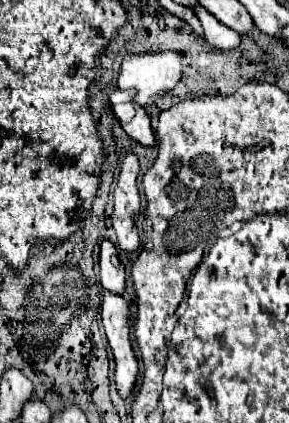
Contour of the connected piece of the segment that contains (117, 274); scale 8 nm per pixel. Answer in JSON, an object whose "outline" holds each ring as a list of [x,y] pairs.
{"outline":[[[108,238],[100,244],[100,282],[114,294],[124,292],[124,266],[118,260],[116,246]]]}

